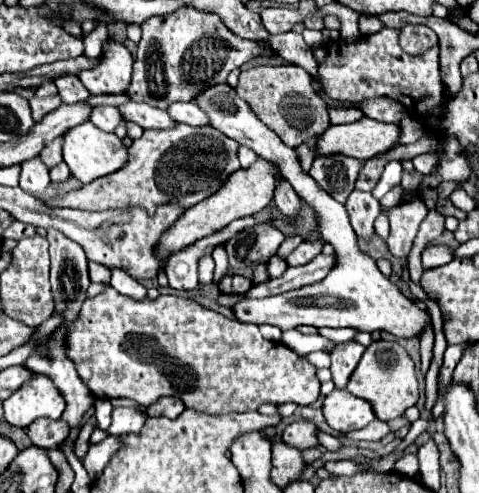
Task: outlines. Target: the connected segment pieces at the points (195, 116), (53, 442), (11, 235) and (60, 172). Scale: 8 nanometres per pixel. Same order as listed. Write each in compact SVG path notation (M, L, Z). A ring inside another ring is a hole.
M176 101L176 105L168 105L166 113L180 123L186 125L208 125L208 117L200 111L198 105L192 103L184 103L184 101Z
M36 419L34 423L30 423L28 427L24 427L26 435L30 437L30 441L38 447L46 447L46 449L56 449L70 433L70 427L66 421L58 419Z
M14 221L6 231L4 231L4 237L8 239L26 239L26 237L34 237L36 235L36 227L34 225L22 225L20 221Z
M64 161L50 170L50 179L52 179L54 183L62 183L62 181L66 181L68 177L70 177L70 171L68 171L68 166Z

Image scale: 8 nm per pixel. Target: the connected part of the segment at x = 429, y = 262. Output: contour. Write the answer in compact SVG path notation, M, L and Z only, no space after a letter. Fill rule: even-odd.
M430 247L430 249L424 249L424 253L421 255L422 267L424 269L432 269L432 267L440 267L440 265L446 265L448 261L452 261L454 255L452 255L452 249L448 247Z

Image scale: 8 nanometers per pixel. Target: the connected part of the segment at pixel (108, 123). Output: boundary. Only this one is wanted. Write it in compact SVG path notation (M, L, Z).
M94 107L92 115L90 115L90 121L96 127L100 127L102 131L114 131L120 125L122 115L116 107Z

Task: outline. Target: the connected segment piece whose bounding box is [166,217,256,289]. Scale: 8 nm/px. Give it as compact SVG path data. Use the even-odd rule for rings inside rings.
M252 217L236 219L230 225L226 225L222 231L208 235L204 239L198 239L196 243L188 245L186 249L174 253L166 263L166 275L168 275L170 287L194 289L198 283L198 261L200 261L200 257L210 255L218 243L228 241L230 237L234 237L236 233L240 233L242 229L246 229L250 225L256 225L256 219L252 219Z

